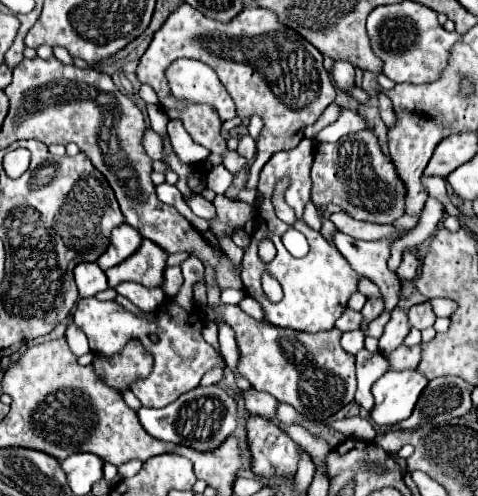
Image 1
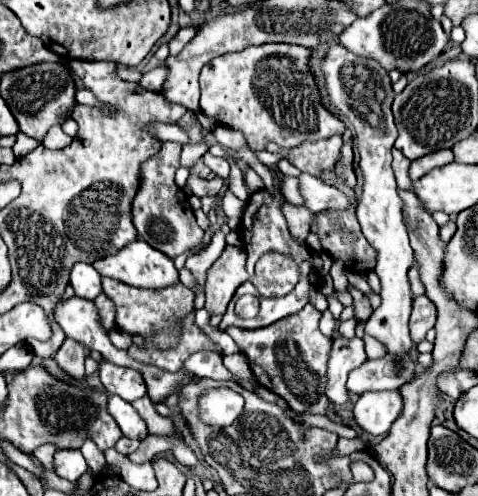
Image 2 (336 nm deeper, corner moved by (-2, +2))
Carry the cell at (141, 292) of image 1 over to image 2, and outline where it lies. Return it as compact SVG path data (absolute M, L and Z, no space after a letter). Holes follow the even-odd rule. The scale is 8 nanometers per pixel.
M117 327L109 333L109 337L111 337L111 343L113 343L117 349L127 351L127 349L131 347L131 335L127 335L125 331L119 331Z

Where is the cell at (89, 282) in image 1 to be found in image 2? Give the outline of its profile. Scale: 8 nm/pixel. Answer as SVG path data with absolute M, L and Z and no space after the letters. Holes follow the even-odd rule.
M75 263L75 267L71 269L71 287L75 289L77 297L93 301L101 293L101 277L93 269L93 265Z

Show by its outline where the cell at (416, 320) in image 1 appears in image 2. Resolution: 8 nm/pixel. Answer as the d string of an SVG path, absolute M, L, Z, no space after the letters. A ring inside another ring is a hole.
M427 295L413 297L409 329L411 329L411 339L415 345L425 339L425 333L435 325L435 319L437 319L437 309L433 301Z

